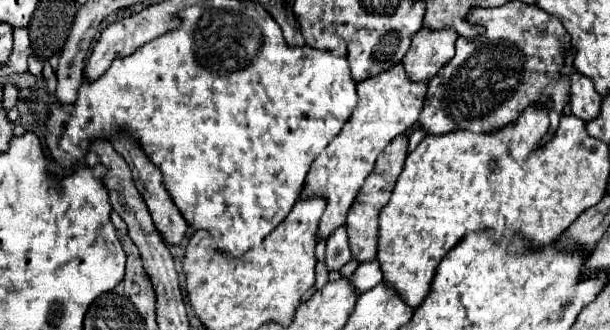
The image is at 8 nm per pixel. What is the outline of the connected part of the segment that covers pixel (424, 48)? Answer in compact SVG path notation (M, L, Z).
M419 29L403 65L413 81L431 79L455 55L457 35L451 29Z

